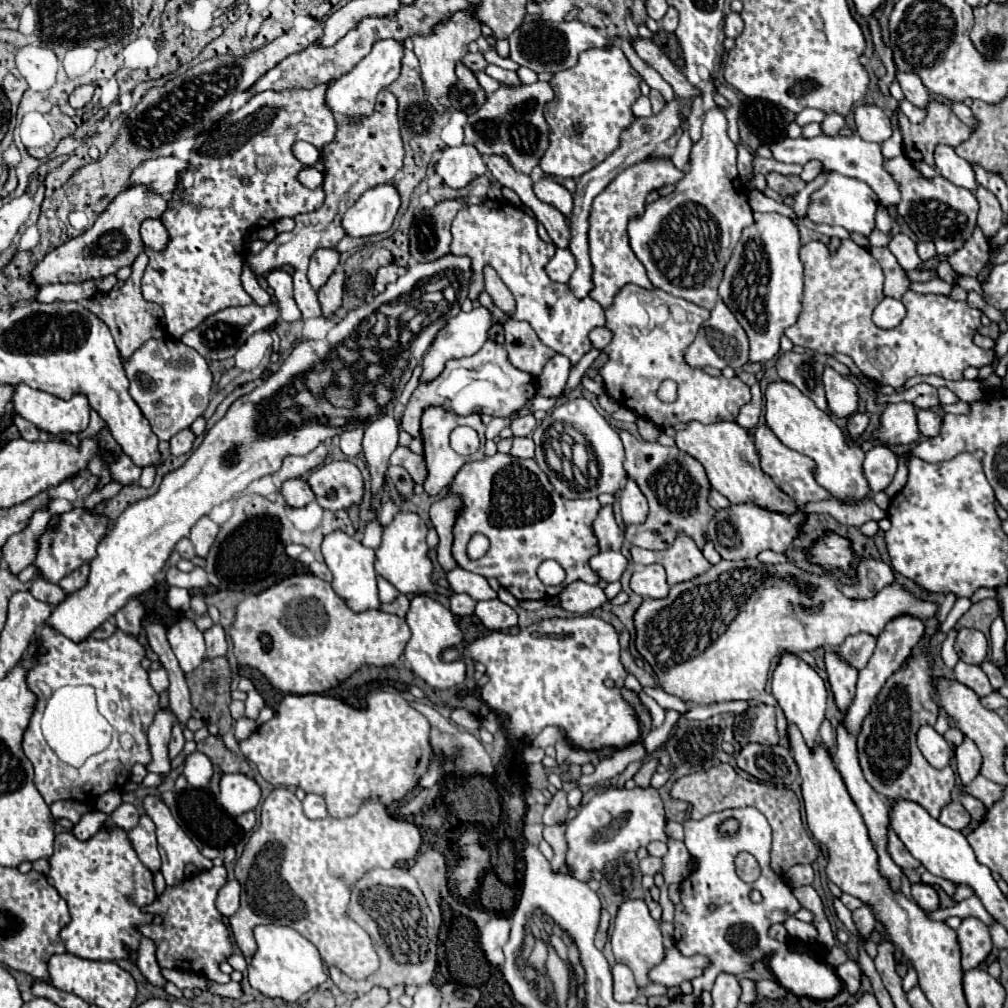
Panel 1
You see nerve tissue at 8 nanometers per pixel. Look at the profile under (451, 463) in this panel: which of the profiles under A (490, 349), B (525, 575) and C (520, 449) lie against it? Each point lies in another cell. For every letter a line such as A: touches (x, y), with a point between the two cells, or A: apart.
A: touches (447, 408)
B: touches (460, 468)
C: apart

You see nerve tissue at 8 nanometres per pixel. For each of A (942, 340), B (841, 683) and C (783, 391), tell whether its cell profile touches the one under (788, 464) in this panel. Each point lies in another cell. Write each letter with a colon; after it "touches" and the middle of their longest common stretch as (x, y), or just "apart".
A: apart
B: apart
C: touches (804, 455)

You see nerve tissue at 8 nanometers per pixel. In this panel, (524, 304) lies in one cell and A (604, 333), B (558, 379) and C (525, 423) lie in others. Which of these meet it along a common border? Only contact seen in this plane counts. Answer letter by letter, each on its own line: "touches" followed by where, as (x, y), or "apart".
A: touches (590, 332)
B: touches (565, 356)
C: apart

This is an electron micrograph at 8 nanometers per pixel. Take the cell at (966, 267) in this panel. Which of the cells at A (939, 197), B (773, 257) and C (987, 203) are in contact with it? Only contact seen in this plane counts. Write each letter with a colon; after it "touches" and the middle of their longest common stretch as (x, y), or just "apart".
A: touches (962, 244)
B: apart
C: touches (982, 232)

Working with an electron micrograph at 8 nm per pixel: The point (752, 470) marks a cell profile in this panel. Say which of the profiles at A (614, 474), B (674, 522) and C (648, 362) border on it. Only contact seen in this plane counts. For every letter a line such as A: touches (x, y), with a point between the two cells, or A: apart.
A: apart
B: touches (698, 461)
C: touches (712, 422)

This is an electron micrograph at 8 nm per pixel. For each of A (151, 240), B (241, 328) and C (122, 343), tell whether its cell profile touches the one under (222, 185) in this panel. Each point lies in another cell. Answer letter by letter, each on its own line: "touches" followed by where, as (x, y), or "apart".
A: touches (165, 243)
B: touches (215, 313)
C: touches (147, 299)

